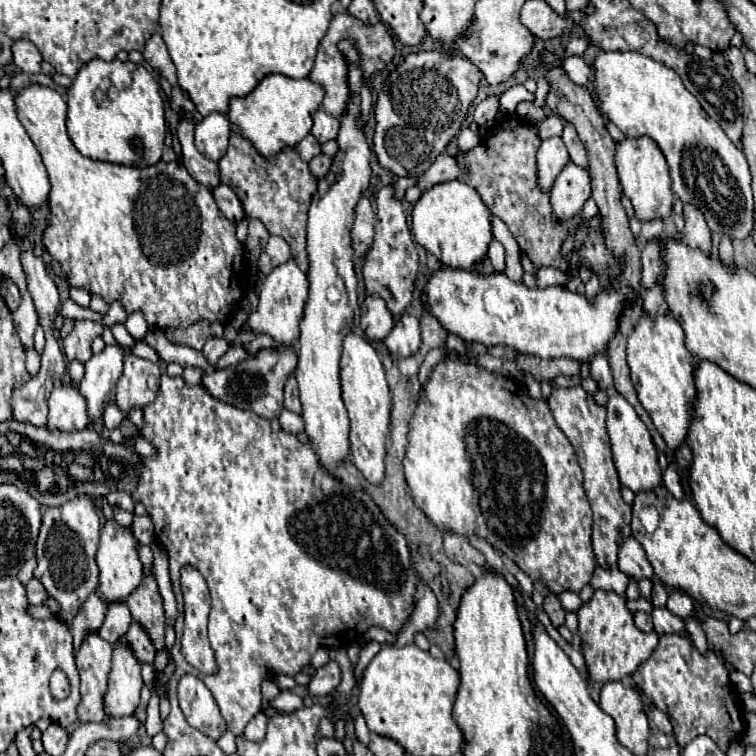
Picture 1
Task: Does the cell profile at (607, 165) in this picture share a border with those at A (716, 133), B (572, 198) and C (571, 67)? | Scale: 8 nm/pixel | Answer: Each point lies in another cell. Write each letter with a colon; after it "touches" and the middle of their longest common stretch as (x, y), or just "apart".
A: touches (596, 100)
B: touches (590, 182)
C: touches (570, 78)

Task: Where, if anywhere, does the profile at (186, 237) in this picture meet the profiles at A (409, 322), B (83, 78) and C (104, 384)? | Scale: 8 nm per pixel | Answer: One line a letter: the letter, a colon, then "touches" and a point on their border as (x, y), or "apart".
A: apart
B: touches (94, 158)
C: apart

